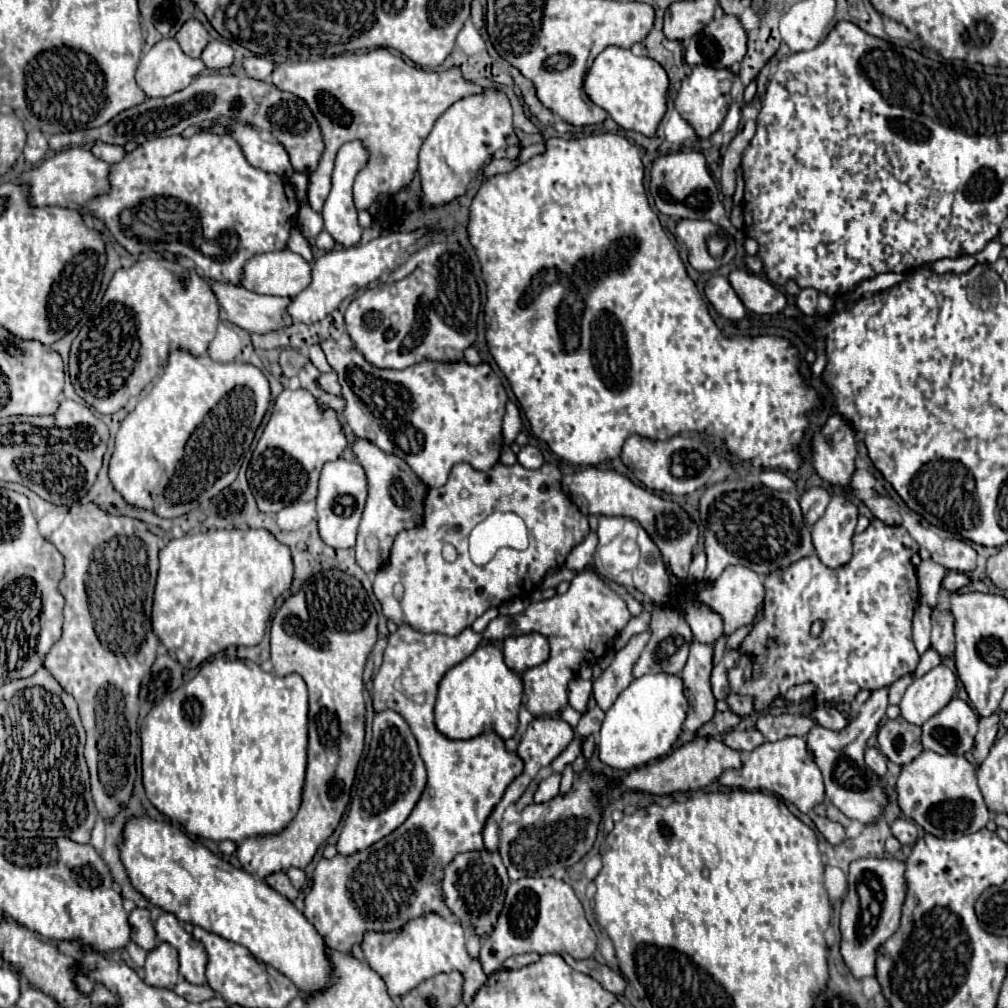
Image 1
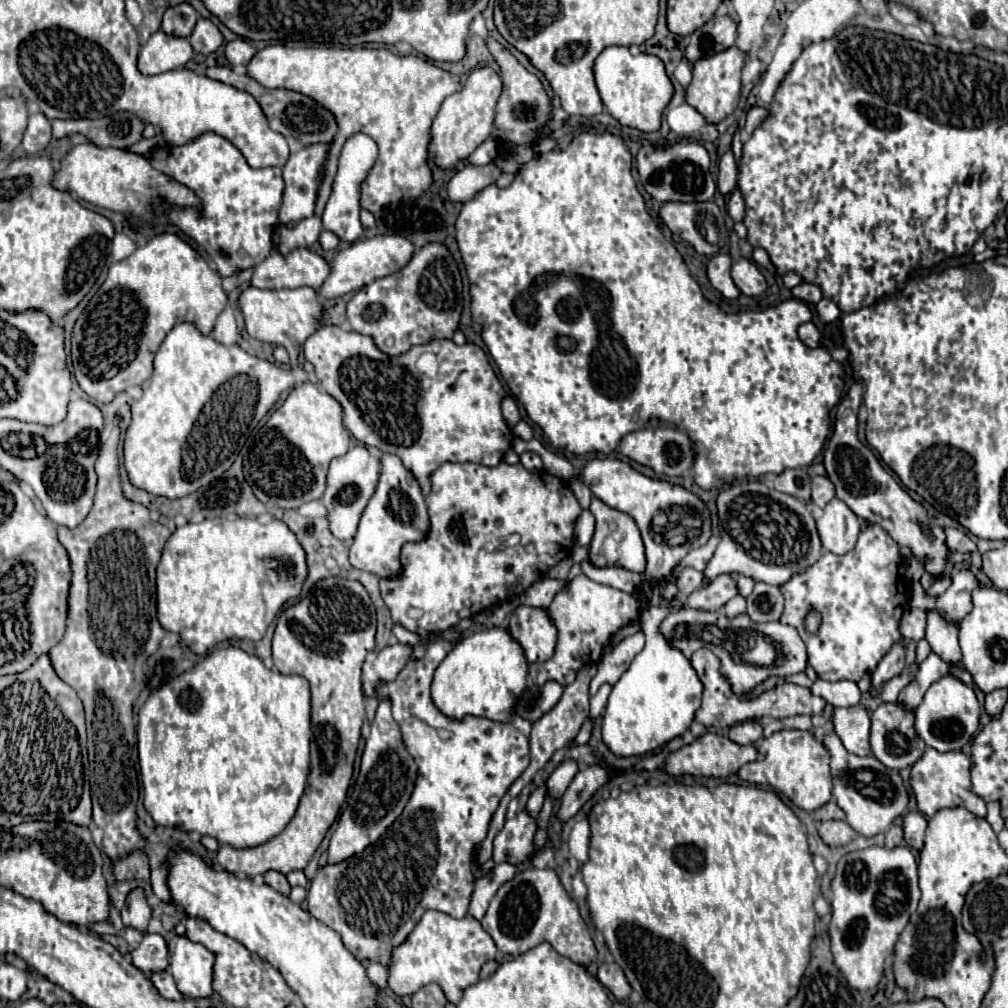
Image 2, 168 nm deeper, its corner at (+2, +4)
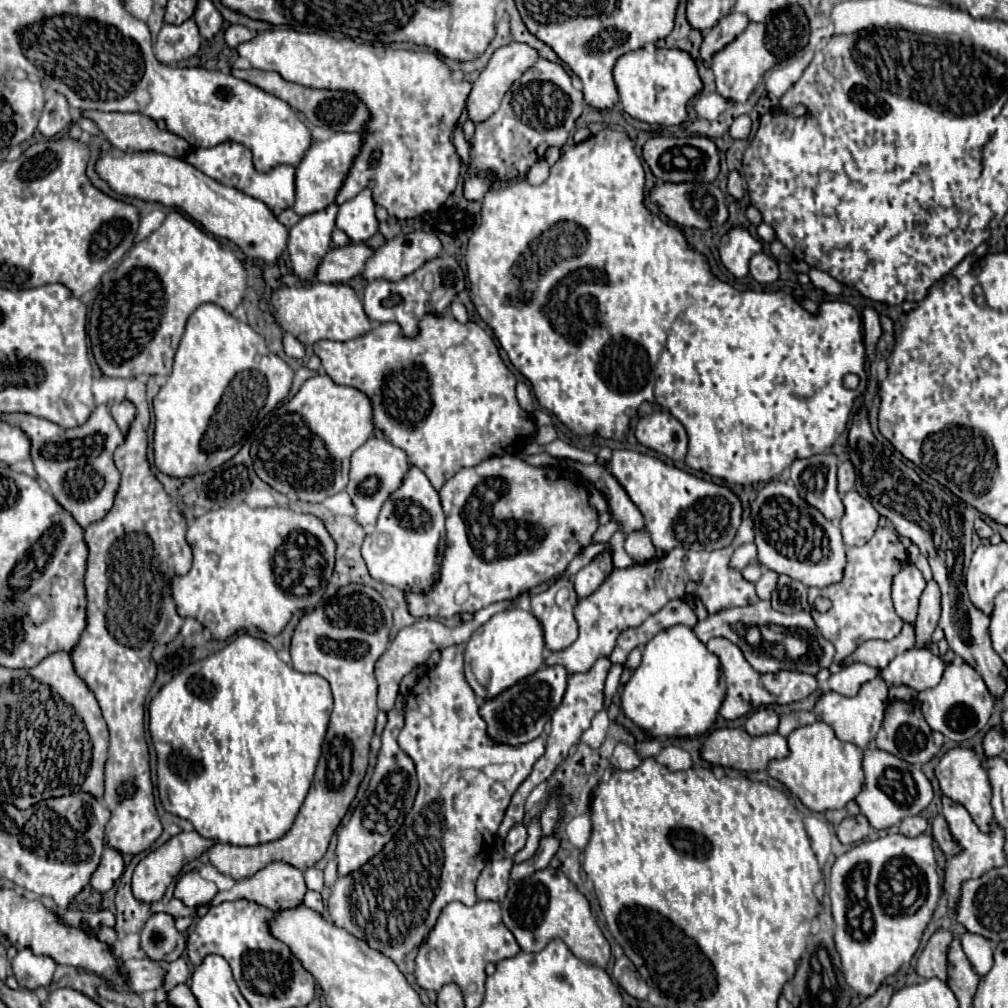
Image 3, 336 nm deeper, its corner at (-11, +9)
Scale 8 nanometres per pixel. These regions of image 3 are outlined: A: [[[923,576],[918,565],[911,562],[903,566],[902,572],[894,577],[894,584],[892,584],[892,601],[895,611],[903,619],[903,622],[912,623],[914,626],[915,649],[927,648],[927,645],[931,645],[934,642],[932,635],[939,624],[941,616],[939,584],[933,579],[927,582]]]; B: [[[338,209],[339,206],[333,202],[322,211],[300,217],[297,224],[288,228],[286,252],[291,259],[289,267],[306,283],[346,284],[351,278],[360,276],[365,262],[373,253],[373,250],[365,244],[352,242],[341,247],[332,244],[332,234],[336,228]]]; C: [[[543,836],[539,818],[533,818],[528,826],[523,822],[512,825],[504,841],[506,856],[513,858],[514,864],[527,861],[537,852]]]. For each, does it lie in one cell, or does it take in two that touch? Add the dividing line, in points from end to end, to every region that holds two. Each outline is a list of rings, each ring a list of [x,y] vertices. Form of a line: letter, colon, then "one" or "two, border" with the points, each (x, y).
A: two, border (927, 582), (919, 598), (917, 614), (913, 625)
B: two, border (333, 245), (323, 255), (314, 269), (312, 281)
C: two, border (528, 826), (526, 843), (512, 857)

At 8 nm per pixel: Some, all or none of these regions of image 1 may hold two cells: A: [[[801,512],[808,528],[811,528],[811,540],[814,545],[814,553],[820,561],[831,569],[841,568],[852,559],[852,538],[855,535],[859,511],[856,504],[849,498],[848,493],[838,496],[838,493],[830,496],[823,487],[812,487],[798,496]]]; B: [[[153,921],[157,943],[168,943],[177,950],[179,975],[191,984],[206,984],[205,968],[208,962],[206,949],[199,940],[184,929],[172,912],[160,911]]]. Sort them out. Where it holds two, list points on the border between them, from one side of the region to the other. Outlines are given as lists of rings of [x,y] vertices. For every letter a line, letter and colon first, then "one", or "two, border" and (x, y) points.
A: two, border (831, 496), (823, 513), (811, 528)
B: one

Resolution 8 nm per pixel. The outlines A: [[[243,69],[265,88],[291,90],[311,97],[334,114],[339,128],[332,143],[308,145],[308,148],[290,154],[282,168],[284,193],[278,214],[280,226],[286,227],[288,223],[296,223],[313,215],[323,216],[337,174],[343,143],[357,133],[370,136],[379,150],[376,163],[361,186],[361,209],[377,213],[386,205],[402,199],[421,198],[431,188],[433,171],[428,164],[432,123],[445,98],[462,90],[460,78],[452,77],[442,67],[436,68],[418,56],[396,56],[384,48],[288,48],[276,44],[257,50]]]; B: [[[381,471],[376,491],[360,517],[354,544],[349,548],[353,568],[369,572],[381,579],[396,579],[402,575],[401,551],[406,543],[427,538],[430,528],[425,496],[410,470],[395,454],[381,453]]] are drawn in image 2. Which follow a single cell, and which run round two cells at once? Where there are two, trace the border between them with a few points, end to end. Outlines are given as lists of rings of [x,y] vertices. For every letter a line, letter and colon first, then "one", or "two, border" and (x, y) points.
A: two, border (331, 143), (322, 165), (322, 175), (318, 183), (317, 196), (314, 199), (315, 214)
B: one

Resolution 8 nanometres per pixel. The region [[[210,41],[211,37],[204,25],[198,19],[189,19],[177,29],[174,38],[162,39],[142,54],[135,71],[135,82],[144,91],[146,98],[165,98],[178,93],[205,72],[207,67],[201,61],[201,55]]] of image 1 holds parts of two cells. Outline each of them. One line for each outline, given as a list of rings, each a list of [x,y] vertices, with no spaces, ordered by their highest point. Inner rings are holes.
[[[189,19],[177,29],[175,40],[184,54],[190,58],[201,59],[204,47],[211,41],[209,32],[198,19]]]
[[[175,37],[162,39],[154,44],[147,53],[142,54],[135,71],[135,82],[144,91],[147,99],[165,98],[184,90],[194,78],[206,70],[207,67],[201,59],[190,58],[184,54]]]

